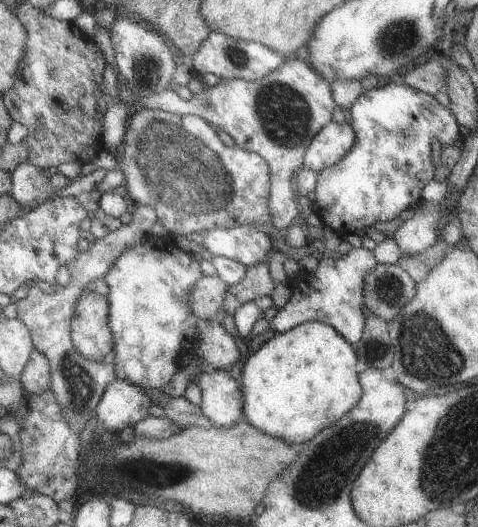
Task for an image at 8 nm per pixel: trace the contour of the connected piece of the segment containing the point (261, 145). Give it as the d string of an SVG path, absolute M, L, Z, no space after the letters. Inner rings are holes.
M286 57L282 64L275 67L257 80L220 78L214 86L205 84L201 75L195 75L203 83L202 90L193 94L189 100L183 100L166 89L158 94L142 97L139 106L172 112L173 114L194 114L207 121L216 129L224 131L239 148L259 155L269 169L269 188L267 193L267 208L272 227L287 228L292 219L300 213L296 203L293 176L302 167L301 161L306 146L313 135L325 124L331 121L332 110L335 108L329 83L322 79L304 59Z

